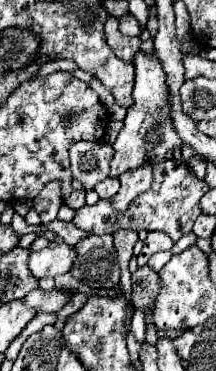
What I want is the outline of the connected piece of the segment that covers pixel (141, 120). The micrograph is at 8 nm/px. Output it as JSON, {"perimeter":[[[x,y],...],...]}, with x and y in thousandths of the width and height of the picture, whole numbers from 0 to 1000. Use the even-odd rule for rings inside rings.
{"perimeter":[[[639,140],[620,151],[630,178],[630,226],[620,226],[620,280],[593,291],[574,350],[546,361],[537,383],[519,388],[528,420],[509,437],[509,480],[546,480],[565,464],[630,453],[648,437],[694,431],[704,447],[731,447],[750,431],[787,426],[806,399],[833,399],[843,377],[824,377],[824,361],[806,356],[806,334],[787,318],[778,291],[778,232],[769,232],[769,199],[750,189],[750,173],[722,151],[685,151]]]}

